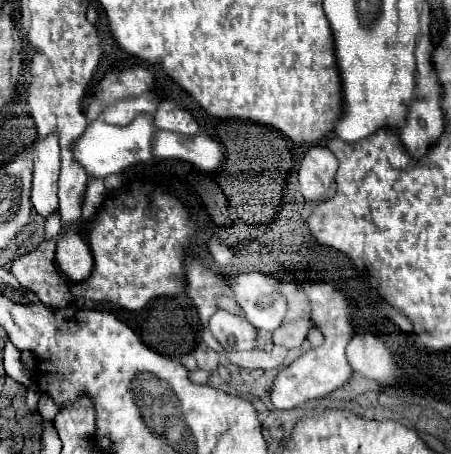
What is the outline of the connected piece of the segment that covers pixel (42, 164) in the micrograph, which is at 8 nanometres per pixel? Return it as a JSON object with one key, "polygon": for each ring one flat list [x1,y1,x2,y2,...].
{"polygon":[[50,135,32,147,34,157,34,181,32,181,32,205,34,211,48,219,58,213,58,173,60,173,60,147,58,137]]}

